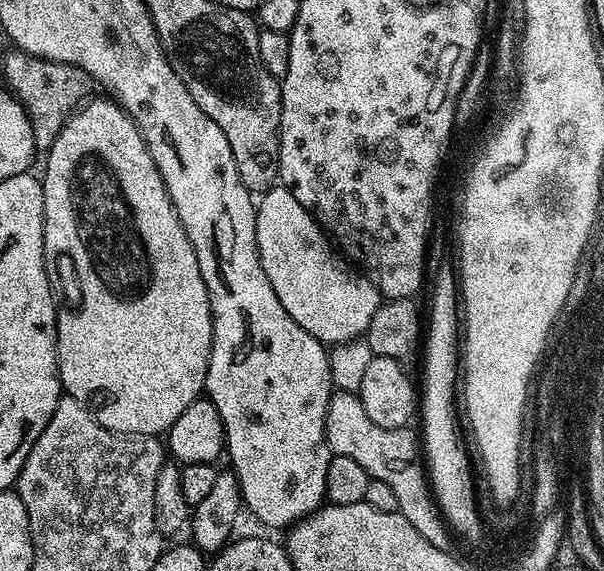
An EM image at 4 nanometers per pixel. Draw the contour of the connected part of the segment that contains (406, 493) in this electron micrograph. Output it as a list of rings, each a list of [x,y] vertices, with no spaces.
[[[337,390],[330,393],[329,403],[327,404],[327,416],[325,417],[325,439],[333,454],[349,456],[351,460],[358,461],[369,474],[370,479],[381,483],[386,483],[391,492],[395,494],[398,513],[404,516],[412,527],[425,540],[430,541],[440,550],[446,550],[450,547],[449,533],[446,521],[442,512],[432,495],[432,489],[428,481],[428,475],[422,458],[422,443],[412,434],[412,429],[402,428],[400,430],[392,430],[391,428],[379,428],[379,424],[375,424],[375,420],[371,420],[371,416],[367,416],[367,411],[363,408],[361,399],[356,393],[348,390]]]

